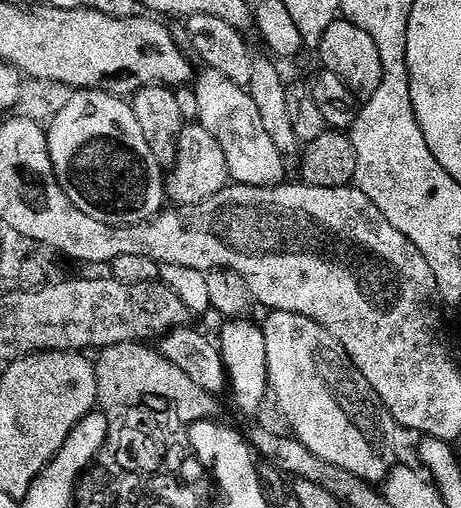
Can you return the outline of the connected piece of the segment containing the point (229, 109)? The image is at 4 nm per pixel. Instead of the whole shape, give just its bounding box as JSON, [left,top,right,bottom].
[194,68,286,186]

